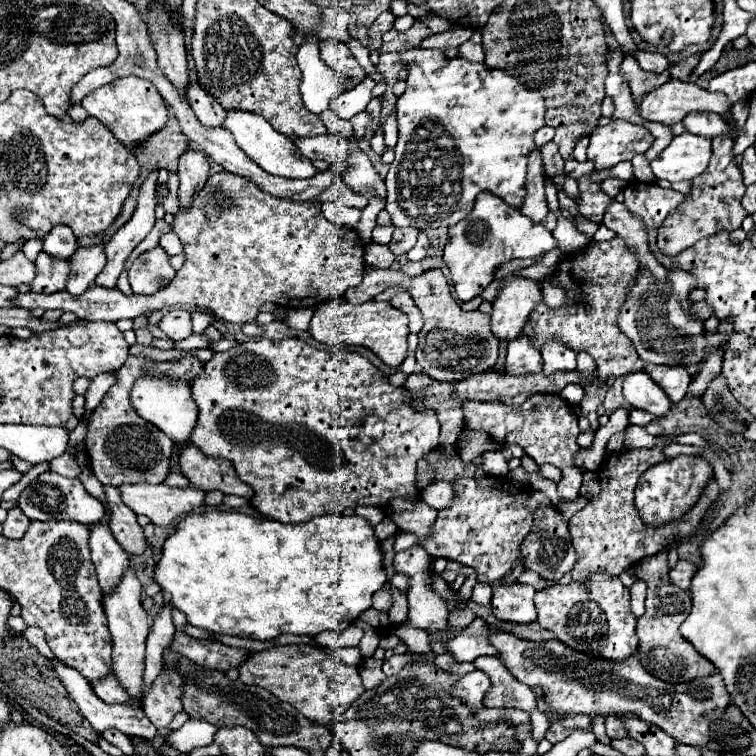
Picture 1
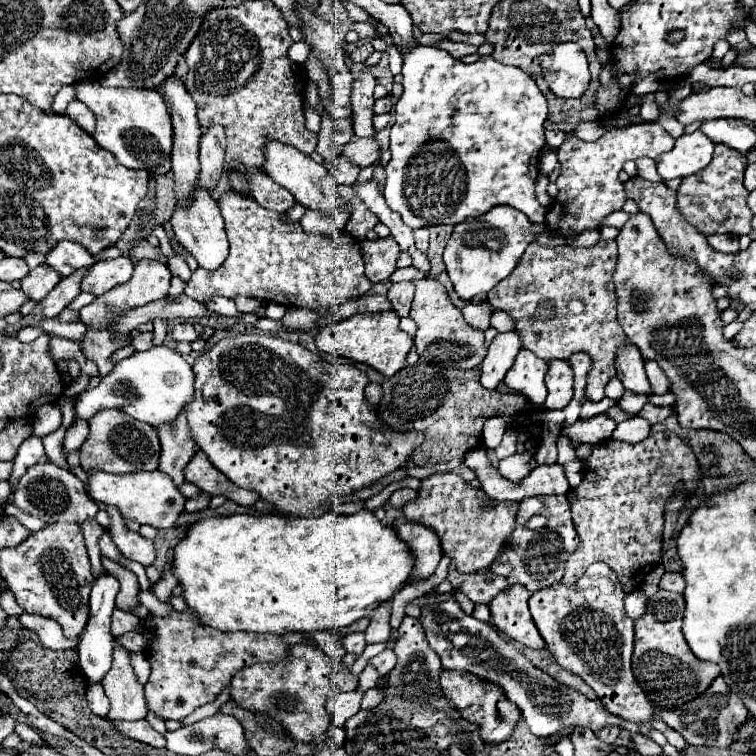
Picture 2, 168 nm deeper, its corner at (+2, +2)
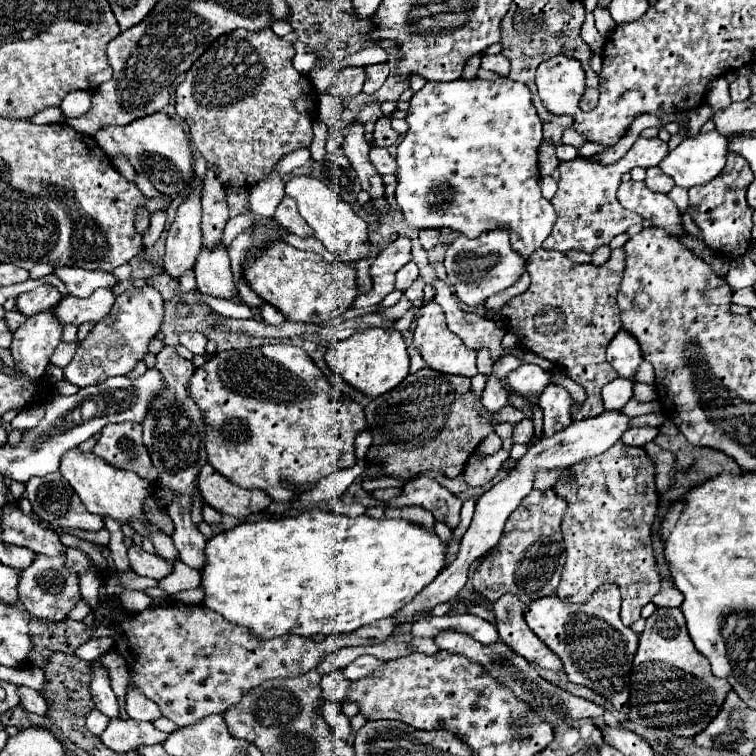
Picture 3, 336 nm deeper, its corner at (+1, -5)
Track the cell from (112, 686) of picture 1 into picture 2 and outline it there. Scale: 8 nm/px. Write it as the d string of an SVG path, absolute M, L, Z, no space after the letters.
M88 683L86 687L86 699L88 699L88 707L92 713L96 713L98 717L106 717L108 709L110 709L110 701L102 689L100 683Z

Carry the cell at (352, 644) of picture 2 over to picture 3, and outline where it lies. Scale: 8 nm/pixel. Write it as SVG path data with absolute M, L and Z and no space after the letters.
M359 656L355 658L349 666L343 668L343 676L349 680L361 680L365 676L369 676L375 670L381 670L387 662L375 658L375 656Z

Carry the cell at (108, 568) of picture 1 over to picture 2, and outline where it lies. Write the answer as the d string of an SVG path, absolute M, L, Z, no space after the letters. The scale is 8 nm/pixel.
M106 573L104 577L96 579L90 593L90 617L86 623L86 633L80 639L78 653L80 653L80 669L92 683L102 683L102 677L110 671L112 665L112 649L114 649L114 637L110 635L110 615L114 611L114 599L118 595L120 583L116 577Z

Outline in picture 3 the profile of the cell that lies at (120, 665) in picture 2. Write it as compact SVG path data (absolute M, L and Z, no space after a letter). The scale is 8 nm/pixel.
M113 718L99 738L107 748L115 752L129 752L137 750L139 744L165 742L169 734L159 732L151 722L141 722L133 718Z

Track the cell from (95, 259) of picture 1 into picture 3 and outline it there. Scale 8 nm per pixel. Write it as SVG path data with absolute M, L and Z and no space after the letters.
M55 310L29 316L25 324L13 332L11 354L19 360L19 372L31 376L45 376L49 358L63 336L63 324L55 316Z

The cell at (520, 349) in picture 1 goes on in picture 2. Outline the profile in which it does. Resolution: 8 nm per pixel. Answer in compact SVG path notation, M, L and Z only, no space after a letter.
M520 349L512 369L506 373L504 383L526 395L532 403L544 403L546 399L546 385L544 385L544 375L548 371L548 363L534 353Z

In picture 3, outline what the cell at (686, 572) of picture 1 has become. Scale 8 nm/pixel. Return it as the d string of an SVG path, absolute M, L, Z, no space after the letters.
M675 586L663 588L659 594L653 596L655 606L681 606L681 602L683 602L683 594Z

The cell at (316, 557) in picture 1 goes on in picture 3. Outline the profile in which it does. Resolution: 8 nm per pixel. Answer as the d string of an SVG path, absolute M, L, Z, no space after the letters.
M311 508L311 510L307 510L307 512L303 512L301 516L295 516L295 518L243 522L243 524L227 530L227 532L221 532L221 534L213 536L207 542L207 546L203 550L203 556L205 556L205 564L201 568L201 588L205 592L203 606L213 610L213 612L217 612L217 614L221 614L231 624L247 628L249 634L255 636L255 638L275 638L275 636L285 636L285 634L297 634L297 636L327 634L329 636L329 634L353 632L359 626L373 624L373 622L377 622L381 618L387 618L387 616L393 616L395 612L399 612L425 586L429 586L435 580L435 576L443 570L443 566L445 566L445 546L441 544L441 540L437 538L435 532L431 532L431 530L427 530L423 526L405 522L401 518L397 518L397 520L389 520L389 518L375 520L375 518L367 516L367 514L357 516L357 518L349 518L349 516L343 516L343 514L323 512L319 508Z

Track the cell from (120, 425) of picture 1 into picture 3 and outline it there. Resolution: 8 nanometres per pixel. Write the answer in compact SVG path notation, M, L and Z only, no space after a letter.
M107 424L93 454L119 470L131 470L145 480L157 480L157 470L141 440L141 424Z

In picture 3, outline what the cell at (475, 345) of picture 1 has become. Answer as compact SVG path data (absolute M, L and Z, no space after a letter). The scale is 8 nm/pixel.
M429 300L421 306L421 316L417 318L415 322L415 348L419 350L419 354L423 356L425 364L437 372L445 372L445 374L461 374L461 376L475 376L479 370L477 370L477 364L475 364L475 358L477 354L467 348L459 336L455 336L447 324L445 324L445 314L441 310L439 304L435 304L435 300Z

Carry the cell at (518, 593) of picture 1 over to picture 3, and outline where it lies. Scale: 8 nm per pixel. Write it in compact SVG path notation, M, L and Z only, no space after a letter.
M503 594L493 604L495 620L497 620L497 632L499 638L515 650L519 656L527 658L529 662L535 662L541 668L549 670L561 670L561 660L527 628L525 616L523 616L523 602L515 594Z

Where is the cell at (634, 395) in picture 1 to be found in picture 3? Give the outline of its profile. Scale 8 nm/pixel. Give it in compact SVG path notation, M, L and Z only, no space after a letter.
M619 330L619 334L607 346L607 362L617 370L619 378L635 380L637 368L643 362L641 348L633 336Z

